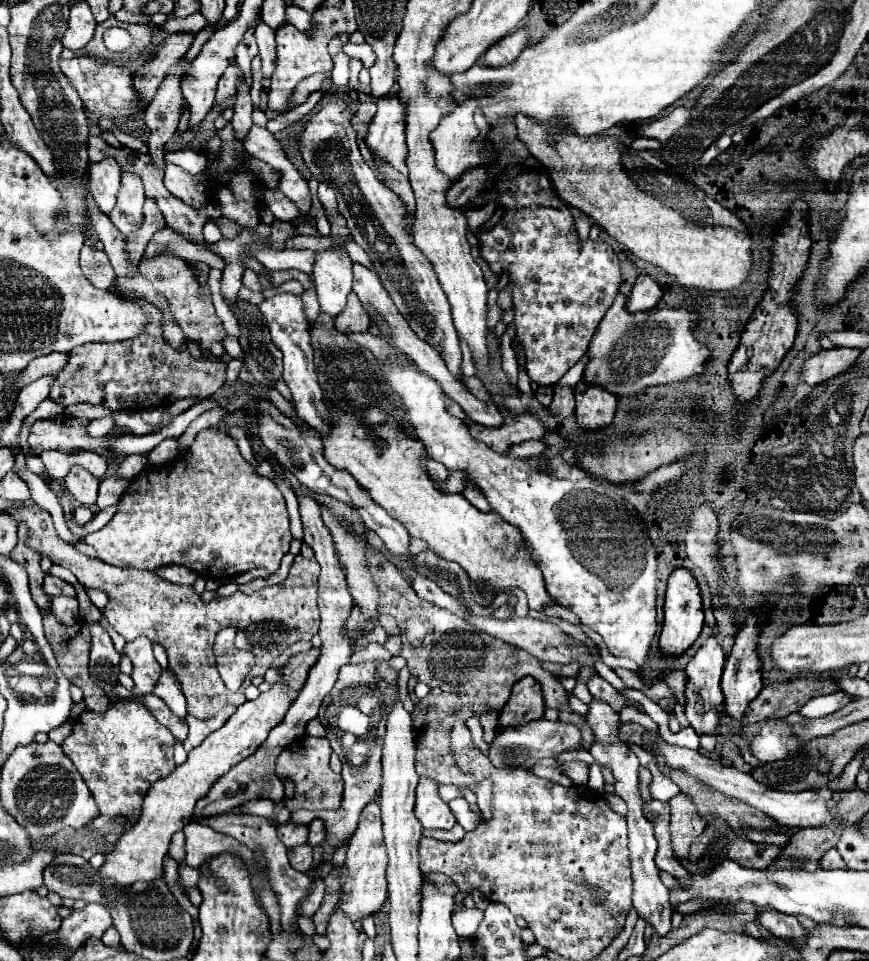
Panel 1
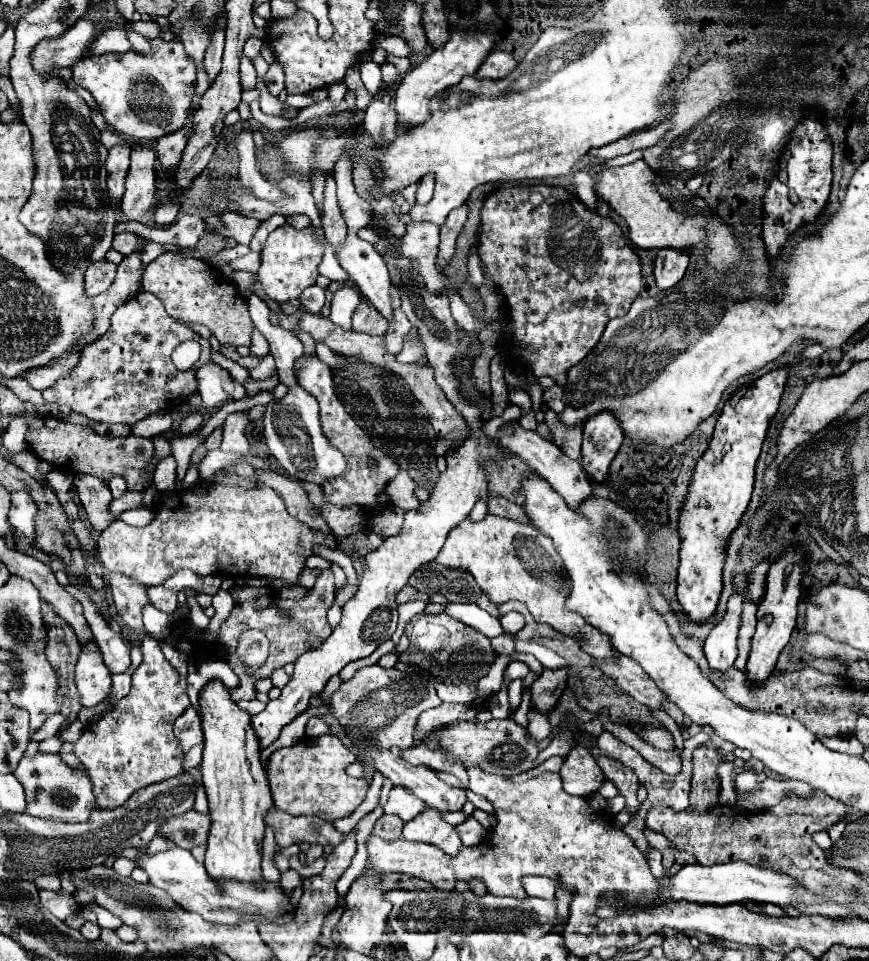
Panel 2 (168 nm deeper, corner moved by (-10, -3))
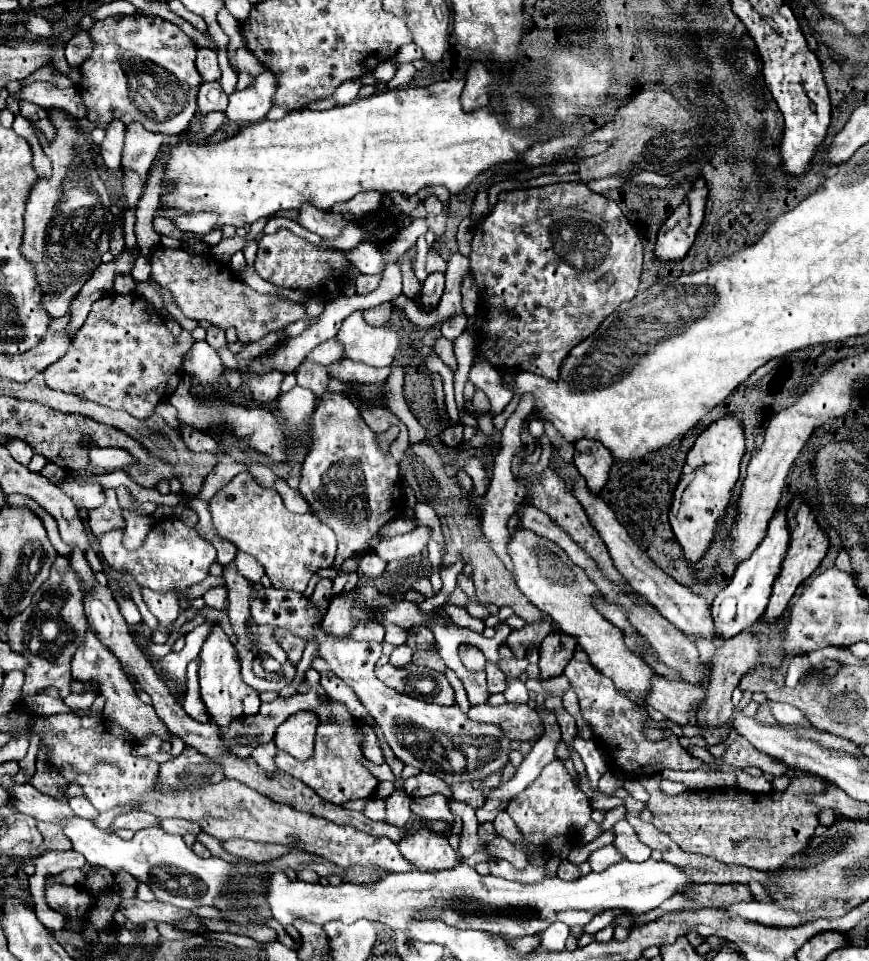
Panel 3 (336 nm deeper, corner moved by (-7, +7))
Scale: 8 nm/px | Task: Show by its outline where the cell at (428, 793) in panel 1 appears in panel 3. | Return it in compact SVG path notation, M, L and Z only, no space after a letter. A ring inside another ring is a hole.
M408 825L406 837L400 839L402 855L412 861L422 871L440 871L456 867L456 851L448 843L448 839L434 831L430 825L422 825L420 829Z

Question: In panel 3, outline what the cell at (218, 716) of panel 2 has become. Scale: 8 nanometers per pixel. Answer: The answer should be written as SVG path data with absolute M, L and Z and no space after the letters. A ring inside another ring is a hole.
M212 627L208 639L202 645L200 651L200 697L206 705L208 717L212 723L216 723L218 729L228 729L228 725L232 721L238 721L240 717L250 717L258 713L260 707L260 699L258 699L258 691L254 691L252 687L248 687L242 677L240 677L240 663L236 659L236 651L232 647L232 643L228 641L226 633L220 627Z

